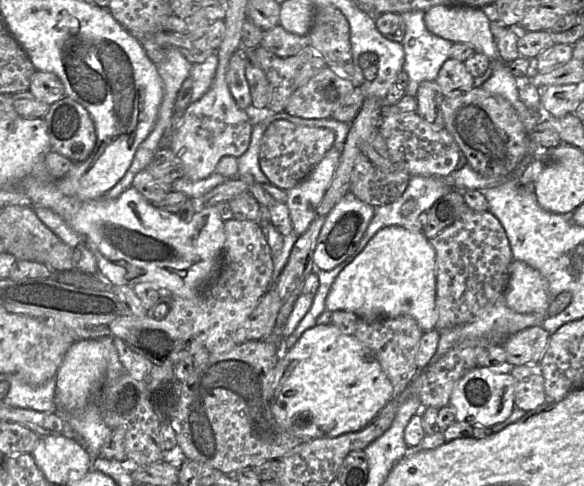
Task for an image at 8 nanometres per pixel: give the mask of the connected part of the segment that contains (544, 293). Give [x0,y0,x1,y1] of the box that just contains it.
[504,260,553,317]

